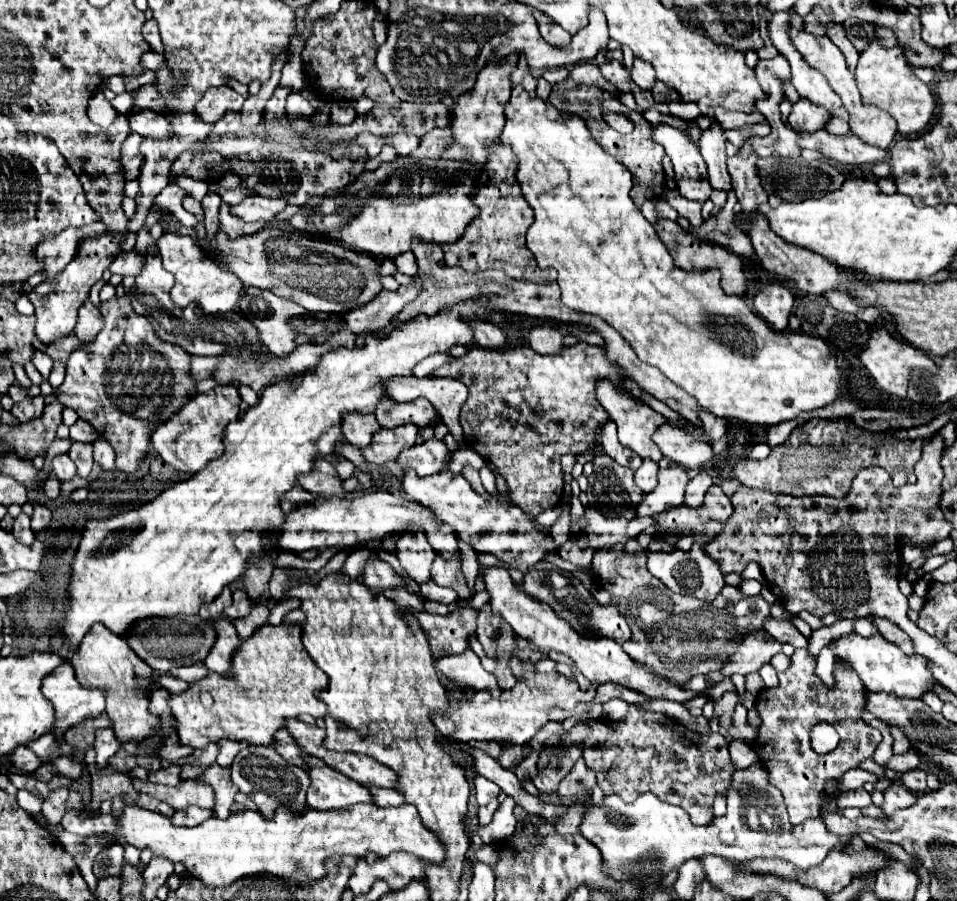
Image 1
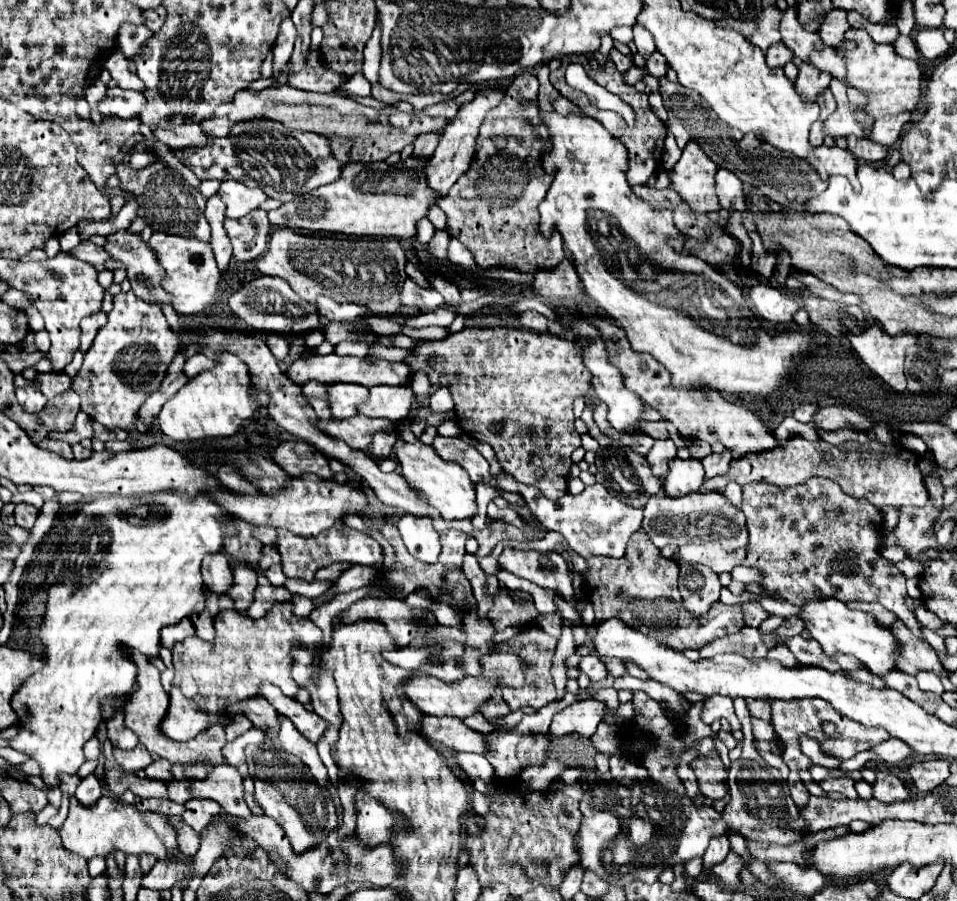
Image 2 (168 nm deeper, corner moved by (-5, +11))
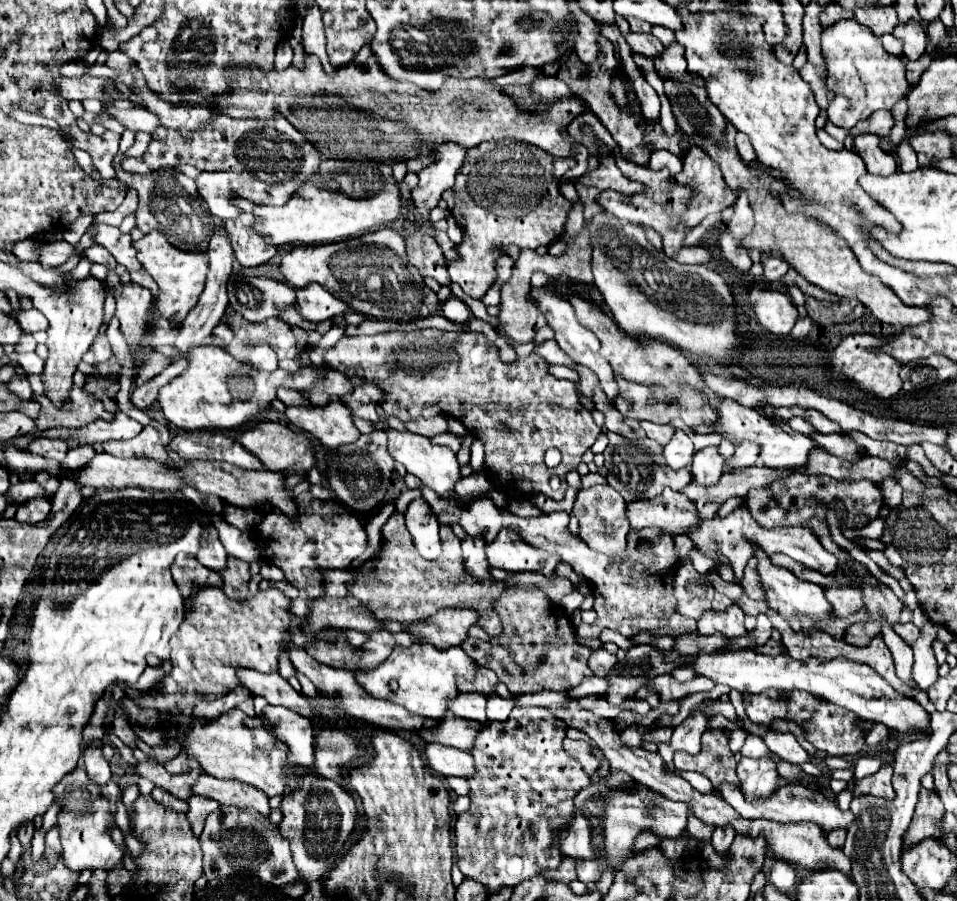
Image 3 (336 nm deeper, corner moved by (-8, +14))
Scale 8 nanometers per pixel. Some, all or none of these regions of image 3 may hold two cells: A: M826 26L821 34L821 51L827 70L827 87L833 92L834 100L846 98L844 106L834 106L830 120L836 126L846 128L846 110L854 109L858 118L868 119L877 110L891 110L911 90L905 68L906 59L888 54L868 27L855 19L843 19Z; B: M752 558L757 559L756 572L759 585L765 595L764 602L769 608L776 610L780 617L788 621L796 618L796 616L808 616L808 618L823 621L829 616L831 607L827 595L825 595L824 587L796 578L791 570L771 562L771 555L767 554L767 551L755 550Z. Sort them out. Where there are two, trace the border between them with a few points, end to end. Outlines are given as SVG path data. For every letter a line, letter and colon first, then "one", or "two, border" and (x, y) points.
A: one
B: one

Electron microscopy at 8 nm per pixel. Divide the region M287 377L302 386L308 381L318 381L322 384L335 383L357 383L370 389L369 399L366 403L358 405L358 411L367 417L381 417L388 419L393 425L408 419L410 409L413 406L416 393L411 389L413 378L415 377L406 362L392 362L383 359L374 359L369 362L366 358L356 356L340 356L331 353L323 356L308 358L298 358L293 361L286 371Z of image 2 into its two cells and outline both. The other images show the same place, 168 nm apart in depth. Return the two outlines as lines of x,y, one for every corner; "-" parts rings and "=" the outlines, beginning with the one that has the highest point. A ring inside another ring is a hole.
331,353
323,356
314,356
308,358
298,358
293,361
286,371
287,377
295,383
295,385
302,386
308,381
318,381
322,384
335,383
357,383
357,385
364,385
371,390
373,387
379,385
387,386
411,386
413,378
415,377
406,362
392,362
383,359
374,359
369,362
366,358
356,356
340,356
337,353
=
379,385
370,390
366,403
358,405
358,411
367,417
388,419
393,425
408,419
416,393
411,386

